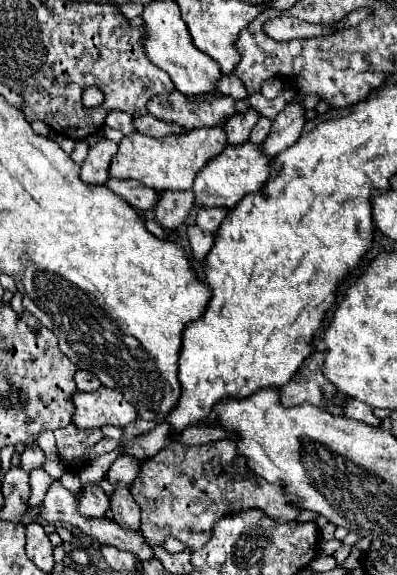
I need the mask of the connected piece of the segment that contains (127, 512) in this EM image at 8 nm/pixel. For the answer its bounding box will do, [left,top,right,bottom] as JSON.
[110,484,140,528]

